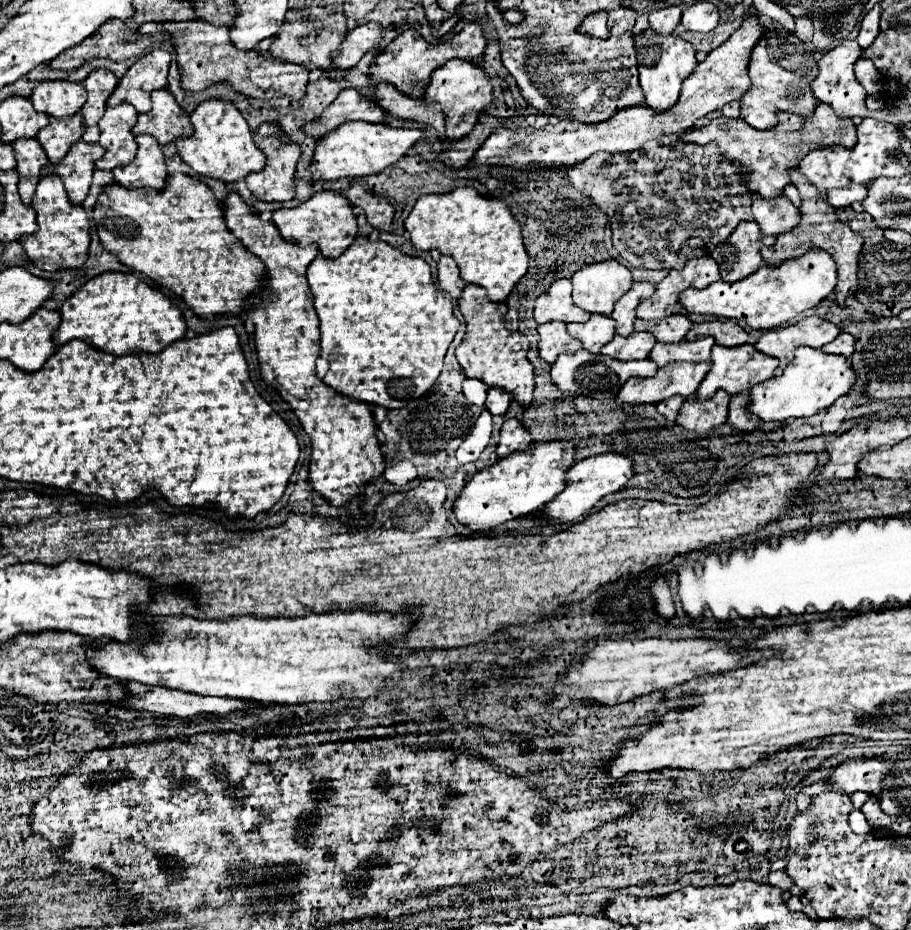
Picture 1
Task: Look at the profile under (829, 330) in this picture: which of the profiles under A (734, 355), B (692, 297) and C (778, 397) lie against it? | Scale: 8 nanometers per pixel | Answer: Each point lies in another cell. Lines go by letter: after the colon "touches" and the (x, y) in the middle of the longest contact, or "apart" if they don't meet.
A: touches (767, 355)
B: touches (776, 328)
C: touches (793, 357)

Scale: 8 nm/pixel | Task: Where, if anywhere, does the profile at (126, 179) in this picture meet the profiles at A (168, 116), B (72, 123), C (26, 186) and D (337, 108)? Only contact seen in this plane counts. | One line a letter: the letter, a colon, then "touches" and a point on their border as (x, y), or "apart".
A: touches (150, 135)
B: apart
C: apart
D: apart

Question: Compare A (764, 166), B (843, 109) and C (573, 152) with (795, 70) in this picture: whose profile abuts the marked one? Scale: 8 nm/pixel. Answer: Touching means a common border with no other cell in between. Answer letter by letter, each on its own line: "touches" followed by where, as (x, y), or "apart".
A: touches (777, 119)
B: touches (814, 80)
C: touches (748, 66)

